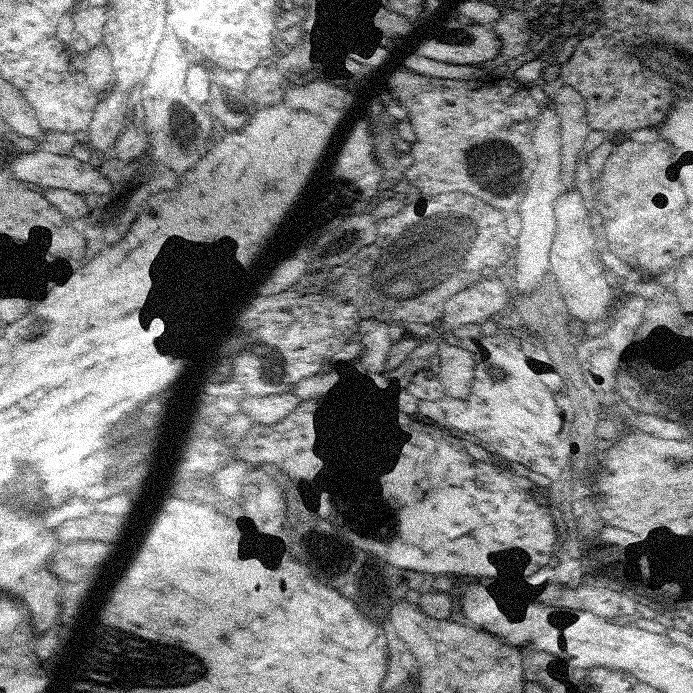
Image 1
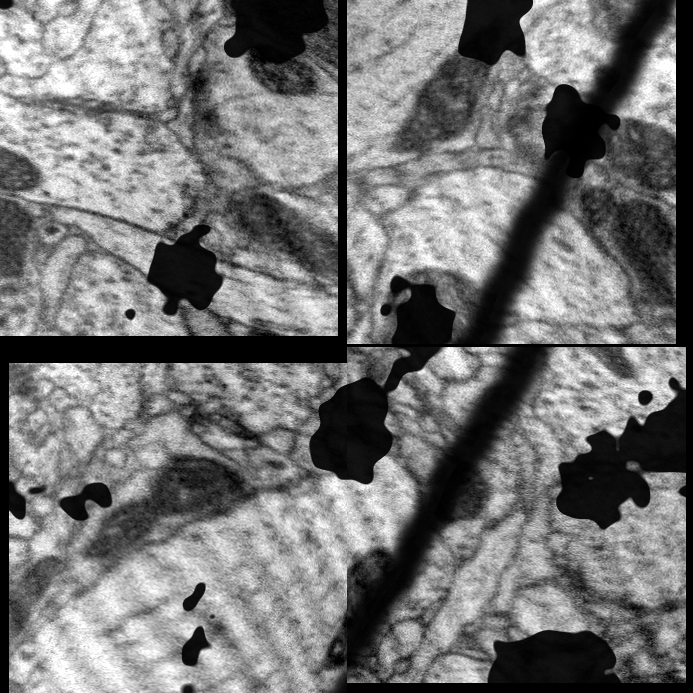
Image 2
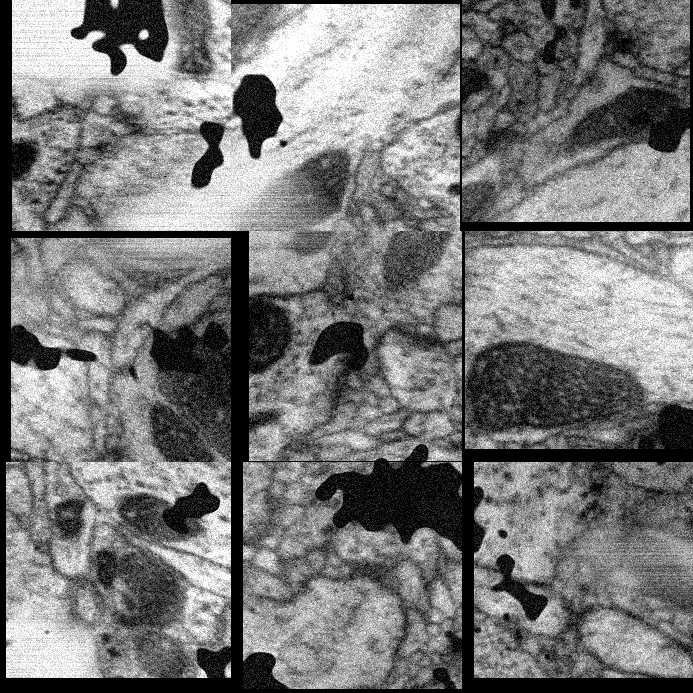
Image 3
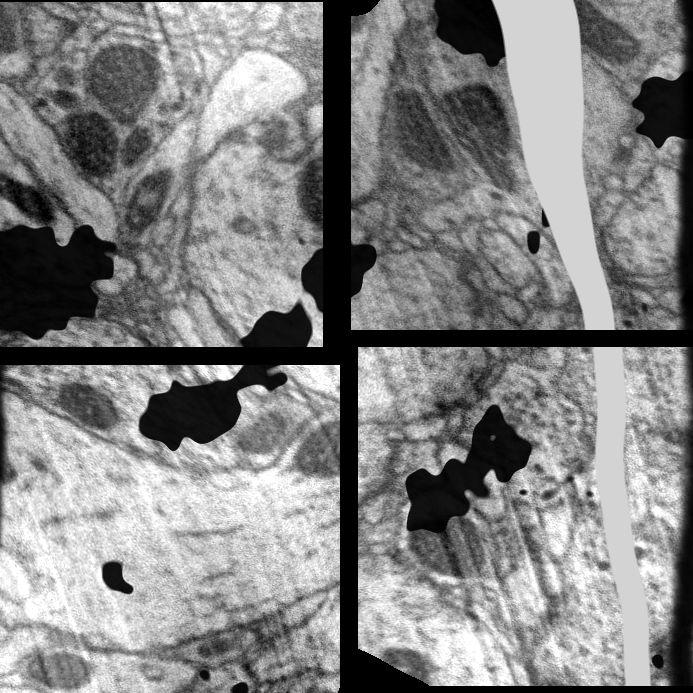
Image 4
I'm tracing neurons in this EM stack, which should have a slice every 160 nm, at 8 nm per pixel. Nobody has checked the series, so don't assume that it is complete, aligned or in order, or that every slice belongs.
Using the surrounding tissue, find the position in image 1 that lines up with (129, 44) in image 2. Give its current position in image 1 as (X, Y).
(511, 384)

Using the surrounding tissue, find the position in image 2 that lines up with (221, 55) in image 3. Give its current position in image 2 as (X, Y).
(622, 362)

